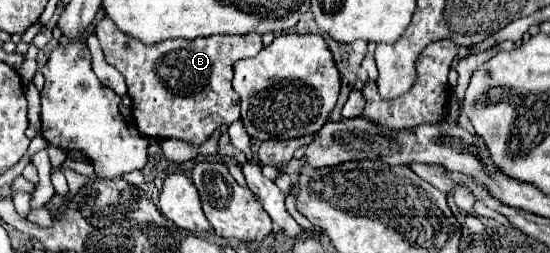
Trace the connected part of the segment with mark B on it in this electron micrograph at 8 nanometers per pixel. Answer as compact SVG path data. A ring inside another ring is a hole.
M101 18L95 26L95 34L103 48L105 60L115 66L127 80L127 94L133 100L131 112L141 134L151 138L179 138L189 144L203 144L223 124L237 122L239 116L239 94L233 90L233 64L241 58L255 56L261 48L261 36L251 32L247 36L211 36L199 40L165 40L157 44L143 44L123 34L113 20Z

